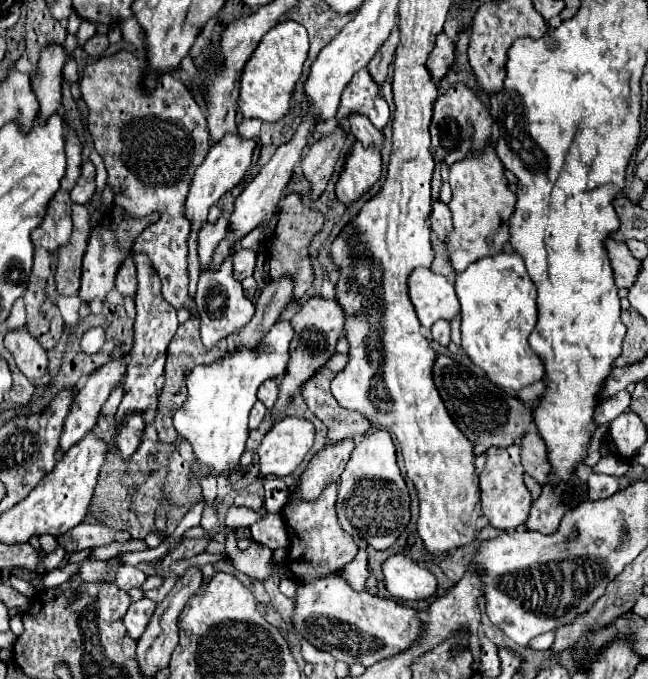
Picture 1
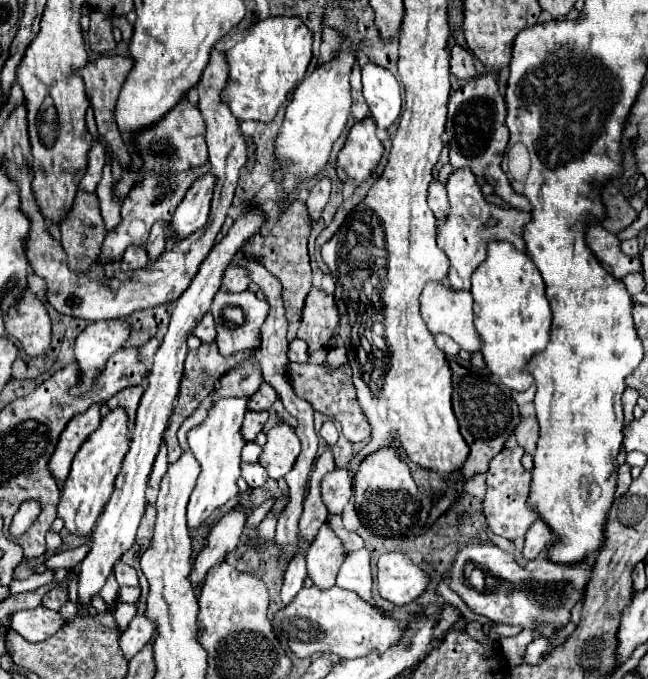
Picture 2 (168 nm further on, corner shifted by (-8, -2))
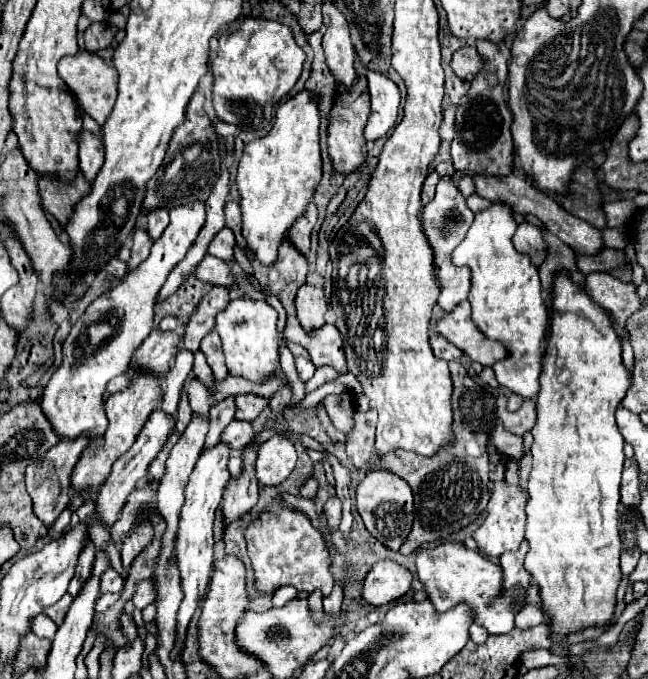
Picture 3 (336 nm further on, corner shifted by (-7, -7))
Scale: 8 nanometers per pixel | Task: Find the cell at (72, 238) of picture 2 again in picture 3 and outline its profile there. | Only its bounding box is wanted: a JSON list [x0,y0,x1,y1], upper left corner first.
[39,172,91,228]

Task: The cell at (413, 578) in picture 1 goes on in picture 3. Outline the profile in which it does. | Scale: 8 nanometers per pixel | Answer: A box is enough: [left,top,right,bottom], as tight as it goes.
[363,560,413,606]

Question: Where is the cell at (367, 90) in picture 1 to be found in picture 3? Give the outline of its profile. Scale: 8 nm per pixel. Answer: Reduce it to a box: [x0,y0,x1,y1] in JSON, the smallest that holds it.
[365,70,401,140]

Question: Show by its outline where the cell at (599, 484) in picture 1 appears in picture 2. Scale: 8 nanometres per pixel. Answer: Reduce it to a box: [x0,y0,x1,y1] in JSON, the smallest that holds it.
[616,463,632,497]

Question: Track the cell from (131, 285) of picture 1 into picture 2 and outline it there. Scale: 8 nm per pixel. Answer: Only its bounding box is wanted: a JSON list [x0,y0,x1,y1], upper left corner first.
[122,245,150,271]

